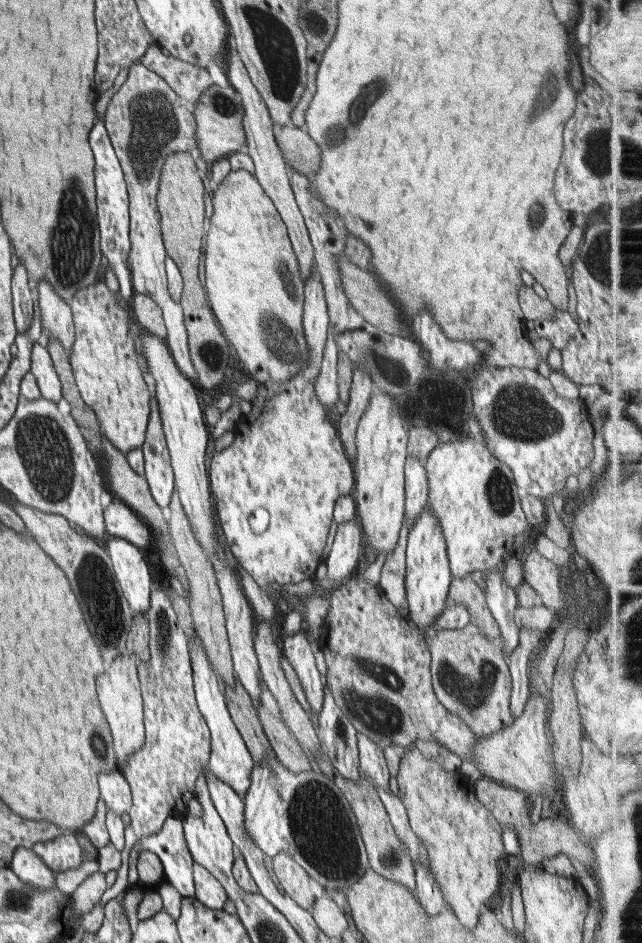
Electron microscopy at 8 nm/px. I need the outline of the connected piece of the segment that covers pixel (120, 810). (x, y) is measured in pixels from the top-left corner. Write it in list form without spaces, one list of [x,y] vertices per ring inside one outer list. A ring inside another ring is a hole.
[[[115,769],[99,774],[99,791],[101,799],[108,810],[122,816],[132,807],[132,794],[130,785],[124,778],[123,773]]]

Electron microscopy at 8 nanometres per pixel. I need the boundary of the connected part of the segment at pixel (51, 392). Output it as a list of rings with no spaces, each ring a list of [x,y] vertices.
[[[34,343],[30,355],[30,372],[35,376],[41,397],[58,405],[61,394],[61,381],[53,366],[49,352],[40,343]]]

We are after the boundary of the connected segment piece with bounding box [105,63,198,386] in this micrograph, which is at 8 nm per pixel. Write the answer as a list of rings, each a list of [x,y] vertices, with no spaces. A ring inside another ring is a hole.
[[[132,64],[126,81],[106,107],[105,128],[121,164],[129,196],[130,254],[128,268],[136,293],[149,296],[163,310],[168,345],[177,368],[198,385],[198,374],[193,368],[181,302],[174,302],[168,292],[165,261],[166,248],[162,240],[161,218],[156,204],[162,165],[169,154],[190,151],[196,154],[196,124],[191,107],[172,90],[156,72],[140,64]]]

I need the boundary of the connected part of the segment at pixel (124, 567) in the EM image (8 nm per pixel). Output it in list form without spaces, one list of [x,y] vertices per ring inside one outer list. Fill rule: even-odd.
[[[108,536],[103,545],[133,616],[147,614],[154,586],[144,552],[142,554],[141,549],[120,537]]]

